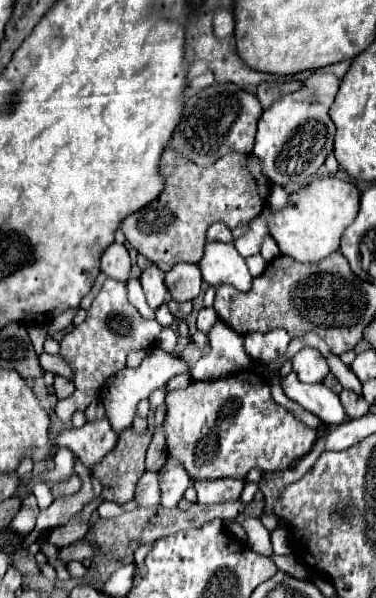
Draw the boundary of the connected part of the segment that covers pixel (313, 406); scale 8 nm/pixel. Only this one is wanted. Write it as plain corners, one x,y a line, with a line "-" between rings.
290,372
288,376
280,378
280,386
292,402
296,402
304,410
316,414
324,424
338,426
344,422
346,412
340,404
338,394
334,394
324,384
304,384
296,378
296,372

